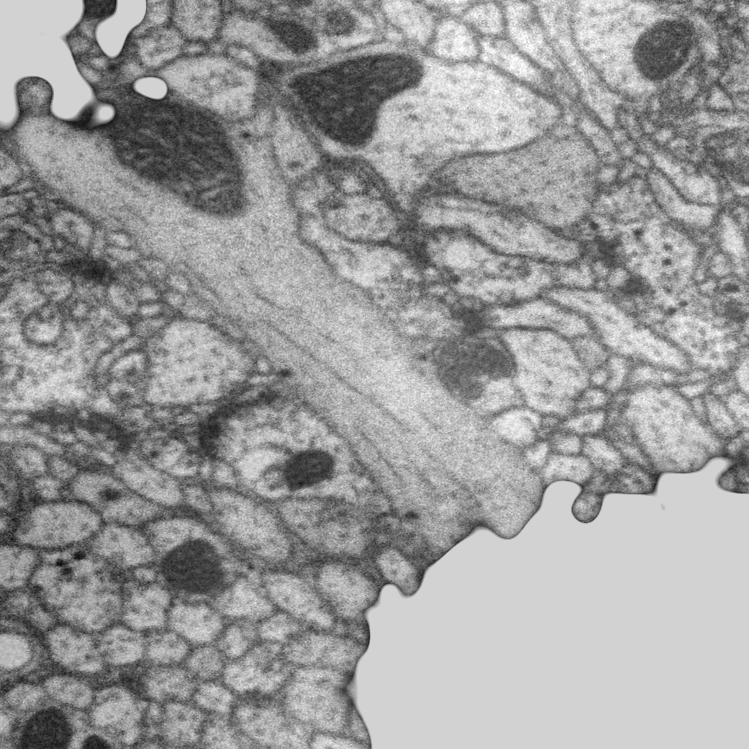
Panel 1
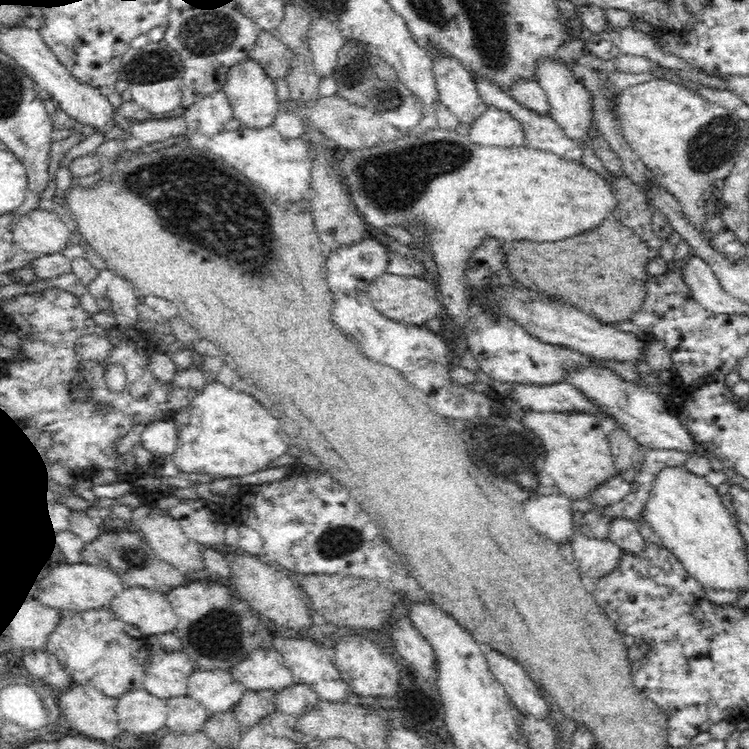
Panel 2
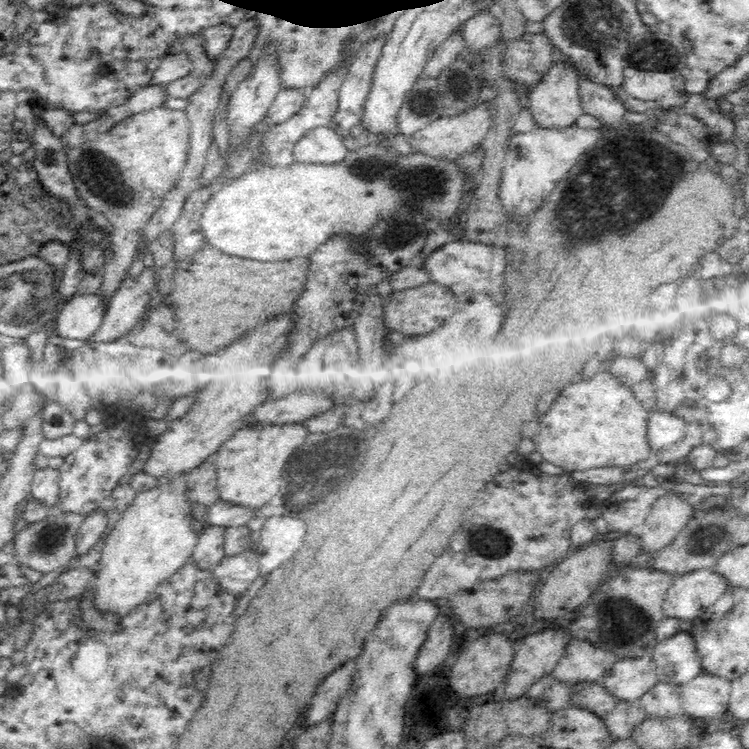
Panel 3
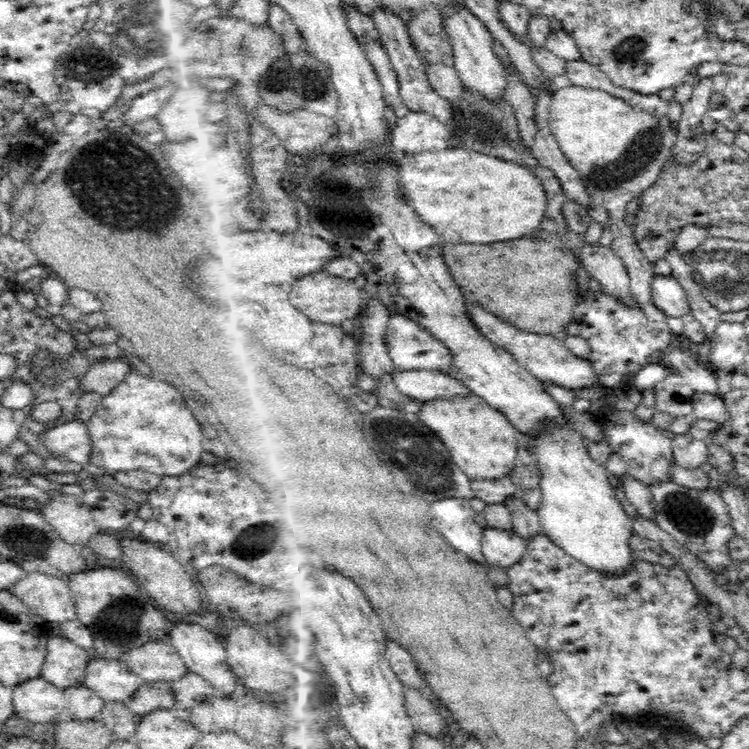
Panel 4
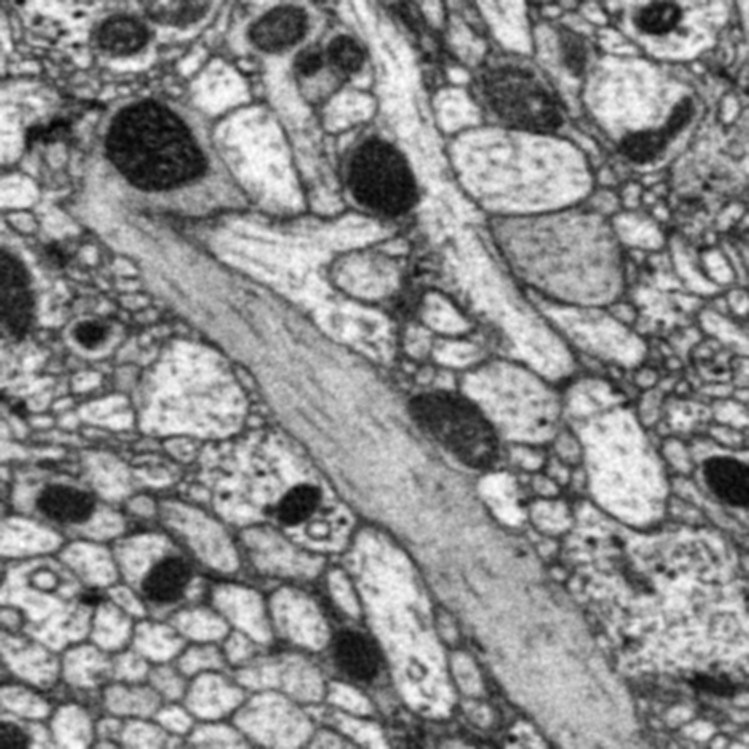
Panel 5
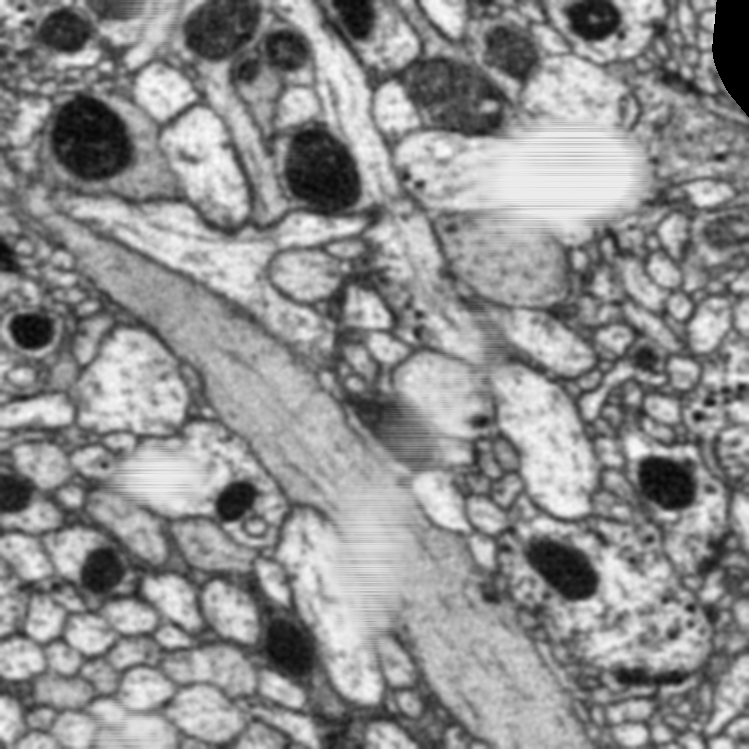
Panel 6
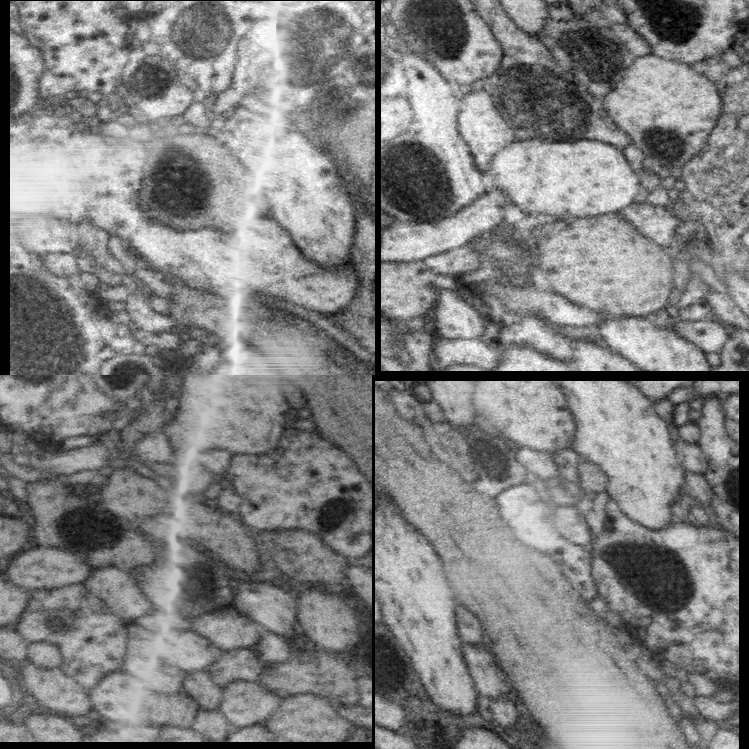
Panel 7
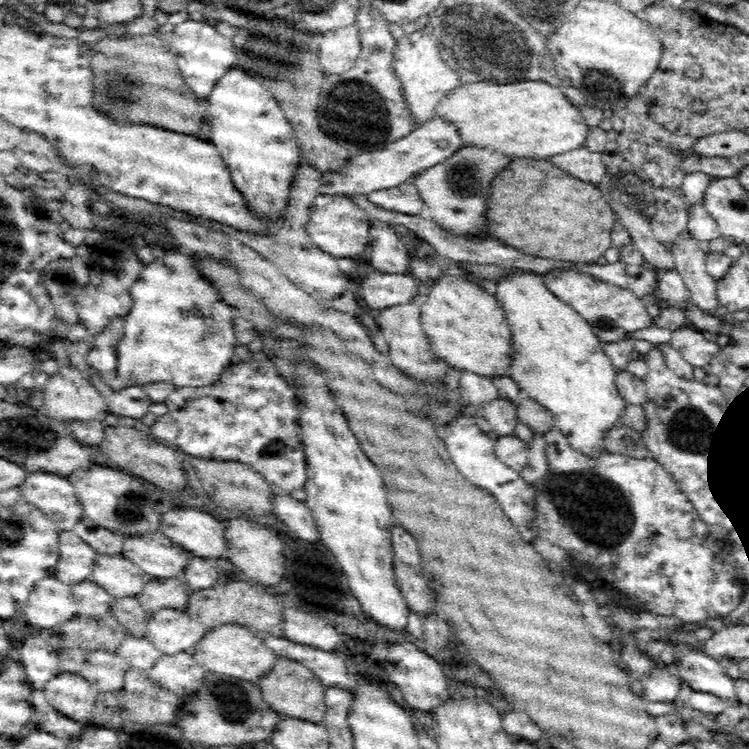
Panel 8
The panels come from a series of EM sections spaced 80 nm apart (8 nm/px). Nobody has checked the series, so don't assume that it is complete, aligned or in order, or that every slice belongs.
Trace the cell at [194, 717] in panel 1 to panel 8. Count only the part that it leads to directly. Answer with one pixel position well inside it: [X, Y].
[105, 671]

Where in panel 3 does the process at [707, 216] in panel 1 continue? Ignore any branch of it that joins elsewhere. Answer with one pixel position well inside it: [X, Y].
[132, 295]

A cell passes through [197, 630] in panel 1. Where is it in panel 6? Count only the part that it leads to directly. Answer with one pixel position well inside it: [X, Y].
[88, 634]

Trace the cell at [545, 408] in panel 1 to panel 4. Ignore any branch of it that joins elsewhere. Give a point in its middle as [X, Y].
[483, 444]

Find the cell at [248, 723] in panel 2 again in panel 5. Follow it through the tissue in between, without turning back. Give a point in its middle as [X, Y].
[197, 658]

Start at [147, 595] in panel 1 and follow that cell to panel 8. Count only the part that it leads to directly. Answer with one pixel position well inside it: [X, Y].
[77, 559]

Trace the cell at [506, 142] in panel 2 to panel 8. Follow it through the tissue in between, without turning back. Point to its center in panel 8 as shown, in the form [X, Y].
[425, 76]

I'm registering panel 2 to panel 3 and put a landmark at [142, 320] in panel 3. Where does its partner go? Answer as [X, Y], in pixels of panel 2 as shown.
[682, 291]

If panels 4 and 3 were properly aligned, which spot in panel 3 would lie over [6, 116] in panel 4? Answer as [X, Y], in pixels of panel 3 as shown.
[737, 107]

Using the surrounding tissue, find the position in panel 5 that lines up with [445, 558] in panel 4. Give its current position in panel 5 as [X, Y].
[494, 530]

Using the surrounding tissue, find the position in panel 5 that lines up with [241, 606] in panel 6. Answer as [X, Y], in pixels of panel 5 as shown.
[305, 609]

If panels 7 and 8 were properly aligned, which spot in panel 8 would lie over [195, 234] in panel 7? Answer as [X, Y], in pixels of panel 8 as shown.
[136, 139]

